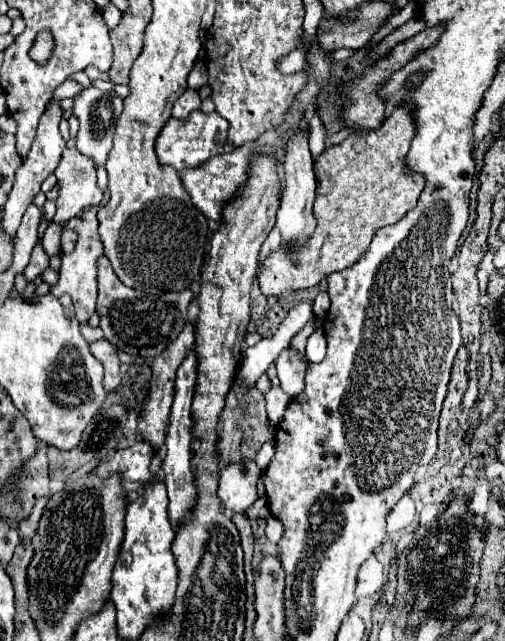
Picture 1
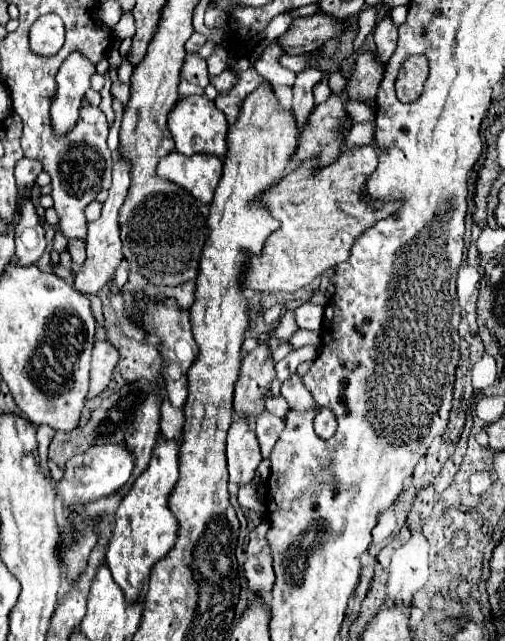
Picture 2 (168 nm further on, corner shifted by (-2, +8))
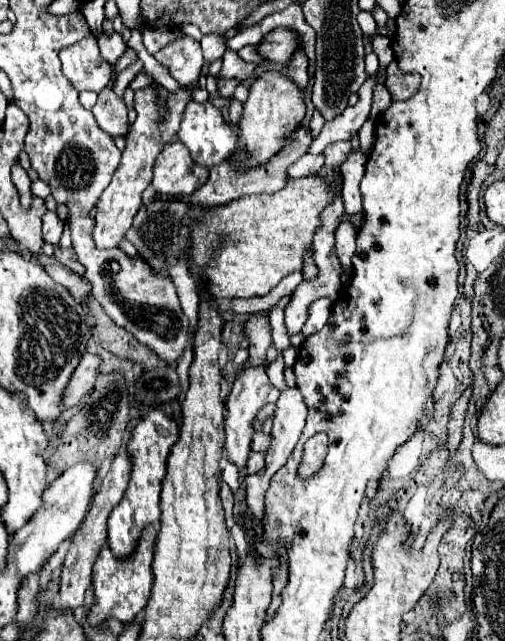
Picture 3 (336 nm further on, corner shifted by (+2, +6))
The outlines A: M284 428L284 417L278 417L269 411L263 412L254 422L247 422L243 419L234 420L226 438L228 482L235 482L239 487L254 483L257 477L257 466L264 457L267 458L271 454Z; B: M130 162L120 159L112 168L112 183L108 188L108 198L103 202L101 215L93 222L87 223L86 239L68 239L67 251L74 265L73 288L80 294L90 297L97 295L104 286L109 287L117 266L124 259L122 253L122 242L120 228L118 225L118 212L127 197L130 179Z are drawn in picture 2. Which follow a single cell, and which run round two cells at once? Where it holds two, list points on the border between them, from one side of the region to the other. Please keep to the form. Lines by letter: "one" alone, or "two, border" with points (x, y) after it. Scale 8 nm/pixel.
A: two, border (253, 422), (252, 428), (263, 457)
B: two, border (85, 240), (84, 260), (75, 268)

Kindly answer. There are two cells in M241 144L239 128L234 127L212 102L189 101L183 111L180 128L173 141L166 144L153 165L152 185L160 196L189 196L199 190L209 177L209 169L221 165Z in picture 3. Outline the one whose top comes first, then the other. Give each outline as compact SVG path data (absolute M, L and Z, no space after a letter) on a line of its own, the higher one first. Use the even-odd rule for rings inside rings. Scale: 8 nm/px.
M210 101L187 103L176 138L184 144L193 162L207 169L221 165L233 153L236 153L238 145L241 144L239 128L232 126L224 114Z
M174 138L155 159L153 174L155 192L170 198L189 196L199 190L209 177L209 169L195 164L184 144Z

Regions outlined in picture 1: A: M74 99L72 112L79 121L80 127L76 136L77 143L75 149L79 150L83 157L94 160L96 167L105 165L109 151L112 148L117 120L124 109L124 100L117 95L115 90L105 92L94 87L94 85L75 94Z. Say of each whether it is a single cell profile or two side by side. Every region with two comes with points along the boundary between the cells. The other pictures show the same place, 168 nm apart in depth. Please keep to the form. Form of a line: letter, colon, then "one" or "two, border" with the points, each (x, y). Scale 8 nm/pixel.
A: one

